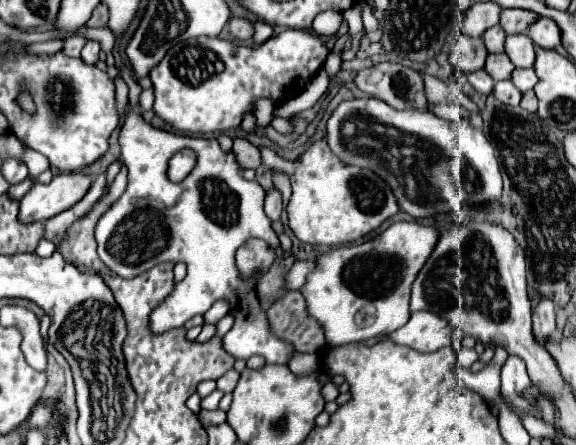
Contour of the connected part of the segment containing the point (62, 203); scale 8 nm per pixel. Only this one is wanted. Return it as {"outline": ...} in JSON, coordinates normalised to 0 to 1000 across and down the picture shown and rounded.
{"outline":[[[141,387],[99,391],[85,413],[61,413],[40,445],[33,467],[36,499],[85,494],[127,467],[155,427],[161,396]]]}

